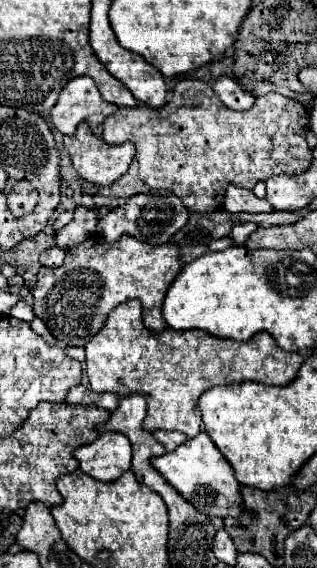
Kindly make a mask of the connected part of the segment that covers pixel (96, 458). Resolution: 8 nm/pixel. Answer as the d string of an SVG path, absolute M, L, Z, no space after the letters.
M102 433L94 443L78 447L74 455L86 475L110 483L130 469L132 449L124 435Z

